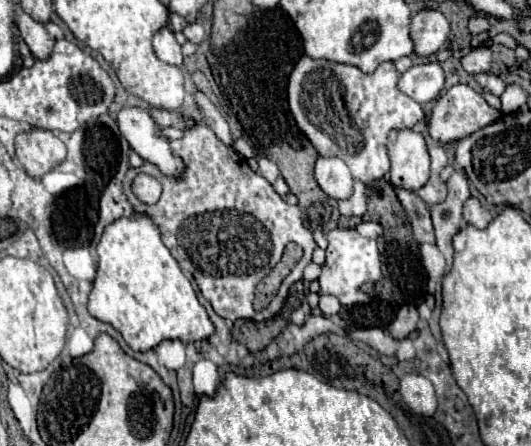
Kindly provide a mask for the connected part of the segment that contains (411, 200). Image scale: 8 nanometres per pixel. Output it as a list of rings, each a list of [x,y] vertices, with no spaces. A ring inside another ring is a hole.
[[[398,188],[396,194],[398,194],[408,218],[410,218],[416,242],[418,244],[434,244],[436,242],[434,226],[432,226],[432,220],[430,220],[428,206],[422,202],[422,198],[416,196],[416,192],[410,192],[410,190],[404,190],[404,188]]]

